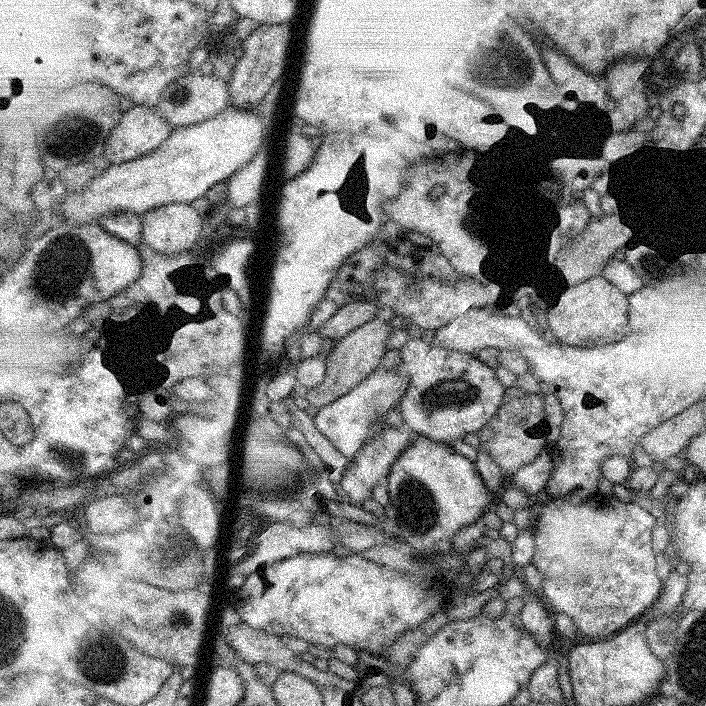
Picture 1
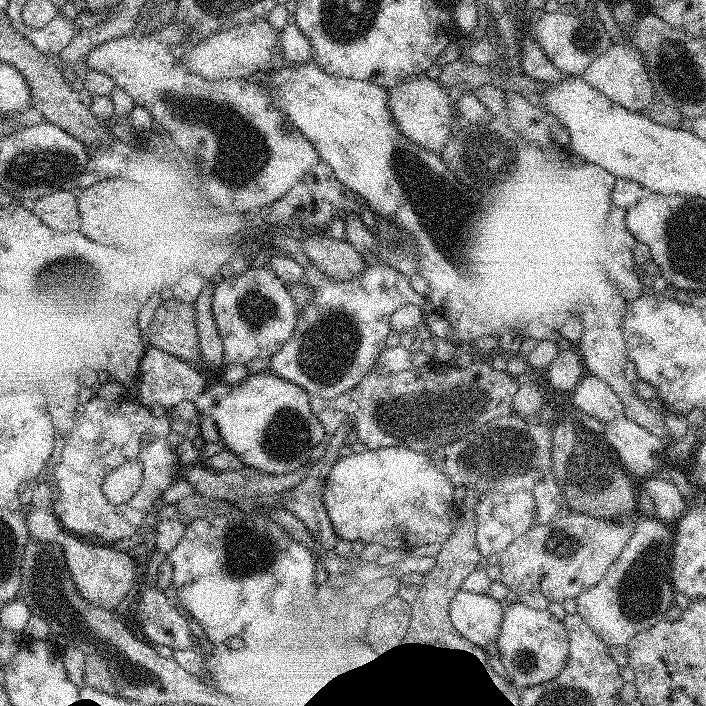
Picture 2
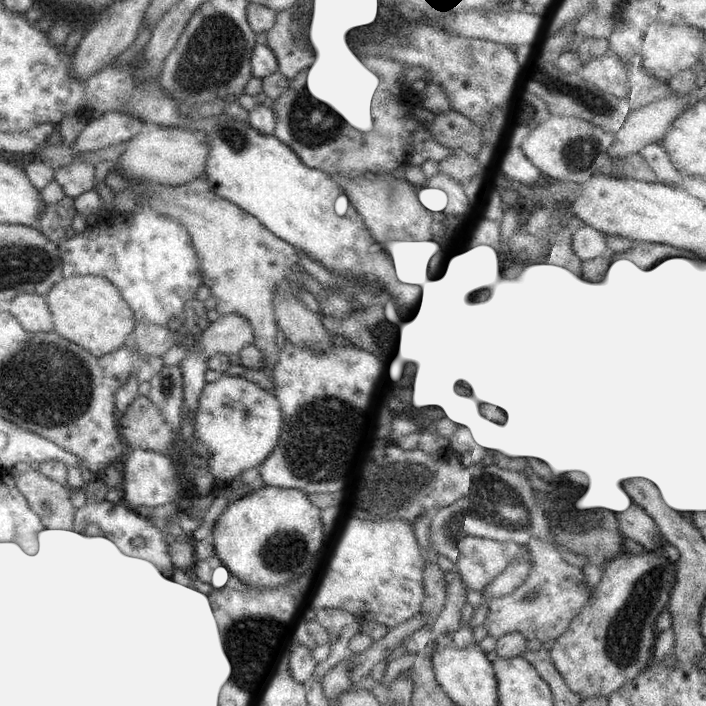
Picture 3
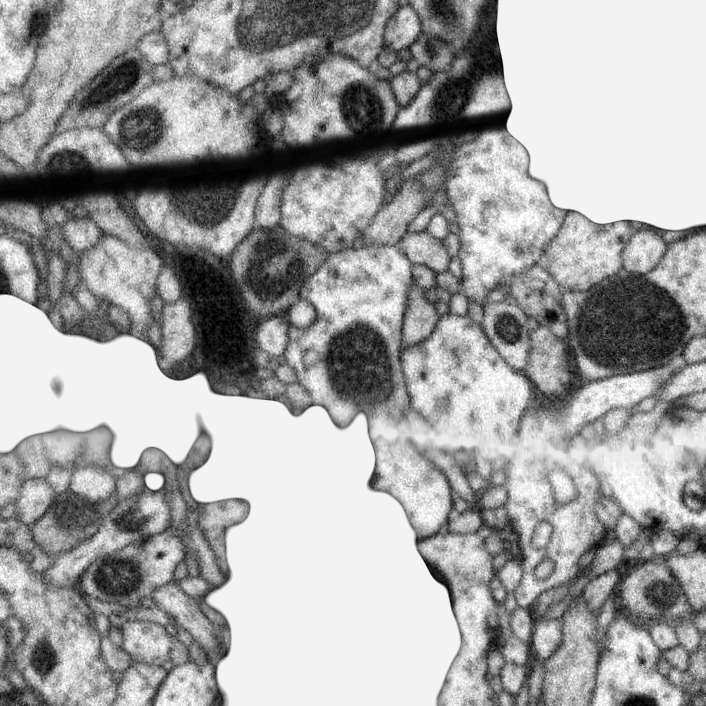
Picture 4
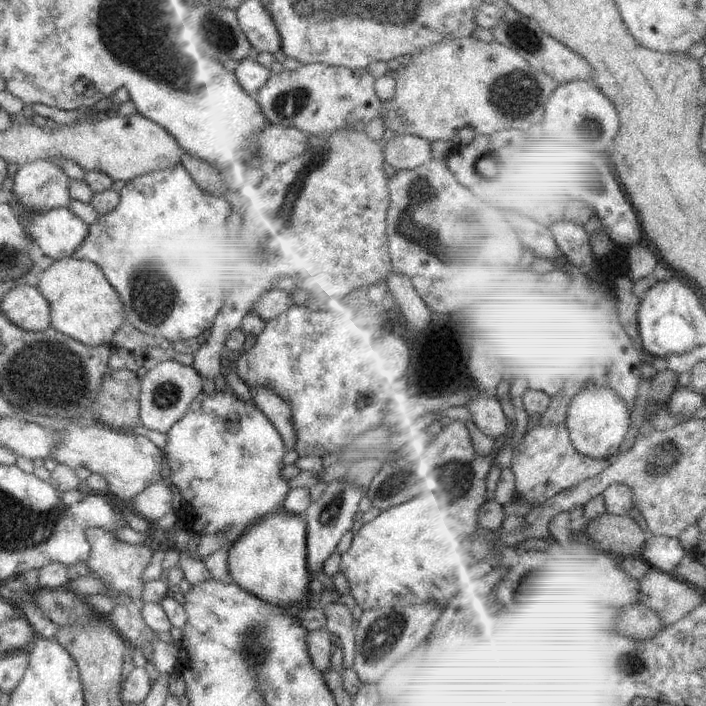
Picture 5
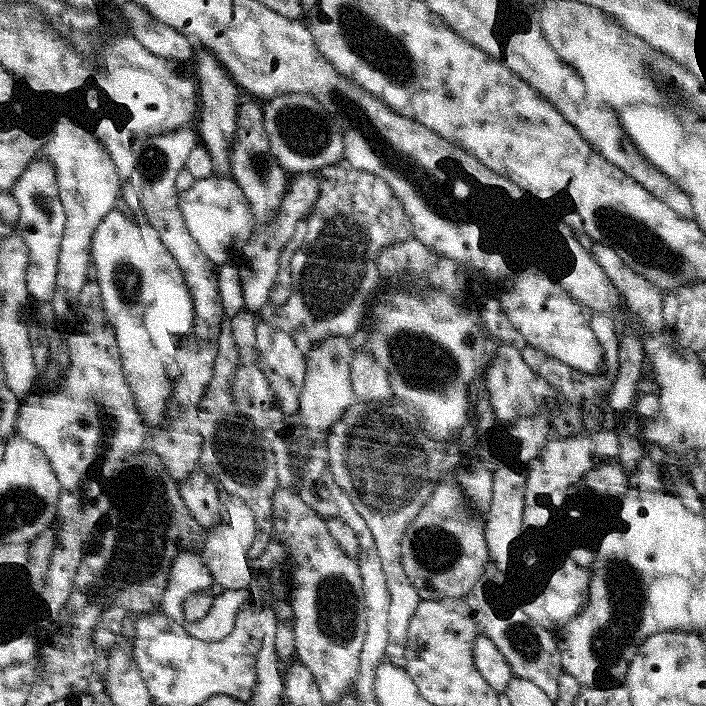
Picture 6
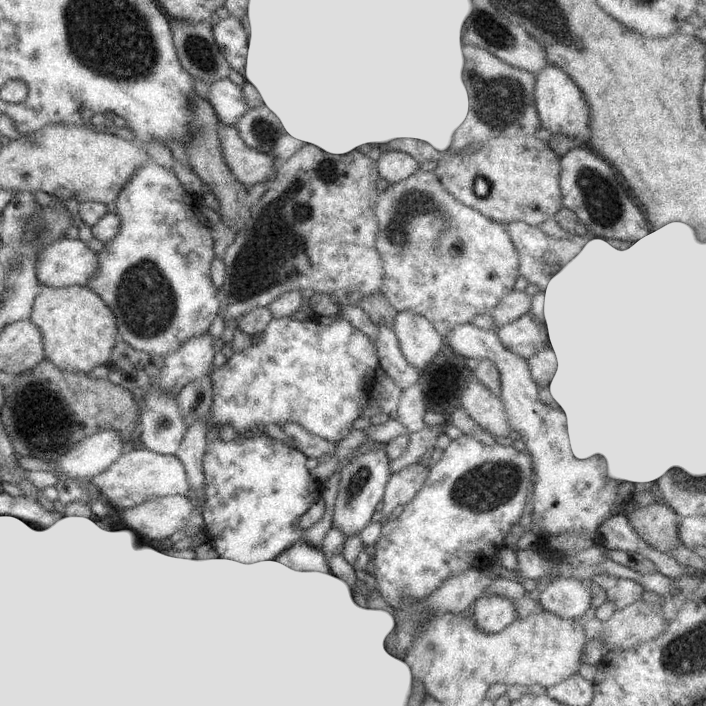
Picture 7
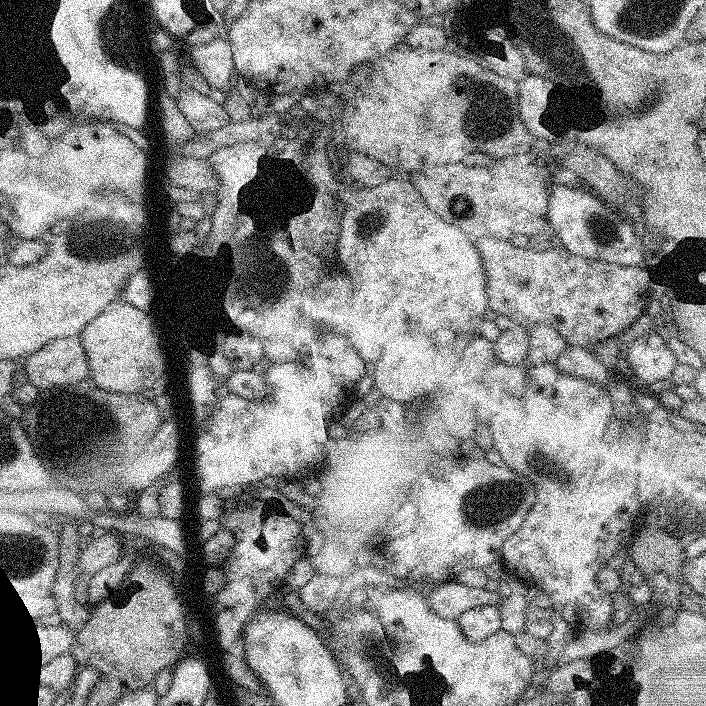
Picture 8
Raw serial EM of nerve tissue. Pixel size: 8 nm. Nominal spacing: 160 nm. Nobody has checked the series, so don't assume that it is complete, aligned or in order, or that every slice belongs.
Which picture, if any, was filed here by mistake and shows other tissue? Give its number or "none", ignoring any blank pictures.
6

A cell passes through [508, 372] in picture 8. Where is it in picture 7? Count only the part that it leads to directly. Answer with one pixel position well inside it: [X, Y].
[549, 367]

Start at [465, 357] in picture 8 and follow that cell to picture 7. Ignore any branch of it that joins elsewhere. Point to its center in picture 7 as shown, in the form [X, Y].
[525, 336]

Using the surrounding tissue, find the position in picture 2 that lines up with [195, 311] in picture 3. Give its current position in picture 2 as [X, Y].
[218, 214]

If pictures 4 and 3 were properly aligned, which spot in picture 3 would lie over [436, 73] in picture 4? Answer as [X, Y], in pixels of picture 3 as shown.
[229, 99]

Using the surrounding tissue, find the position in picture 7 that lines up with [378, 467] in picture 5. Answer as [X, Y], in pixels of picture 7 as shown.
[387, 466]

